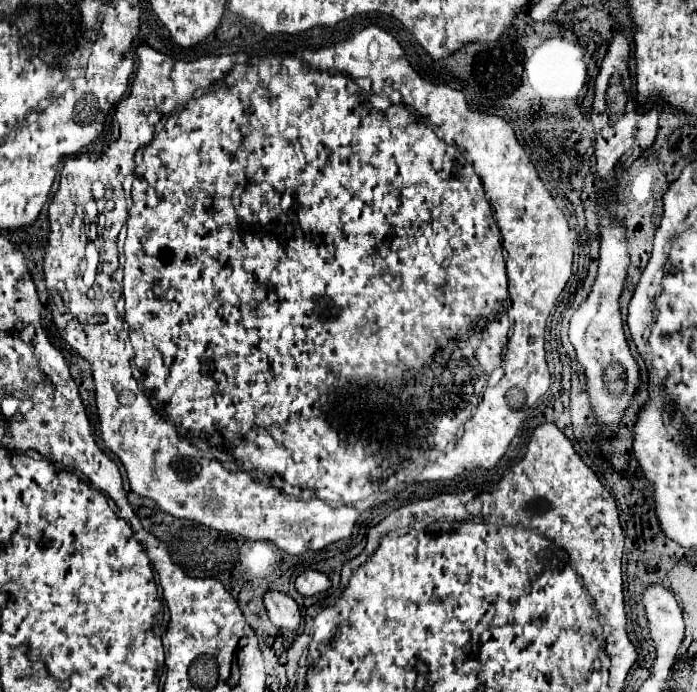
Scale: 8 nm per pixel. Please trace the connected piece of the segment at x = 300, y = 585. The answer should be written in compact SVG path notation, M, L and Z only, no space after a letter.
M303 571L297 579L295 579L295 589L301 595L317 595L323 593L331 587L331 581L325 573L319 571Z

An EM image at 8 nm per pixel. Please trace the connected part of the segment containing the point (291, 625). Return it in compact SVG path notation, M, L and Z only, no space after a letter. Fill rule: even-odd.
M269 589L263 595L263 599L265 599L267 615L269 615L273 625L287 627L287 629L297 629L299 627L301 613L299 613L297 603L289 595L285 595L281 591L275 591L275 589Z

